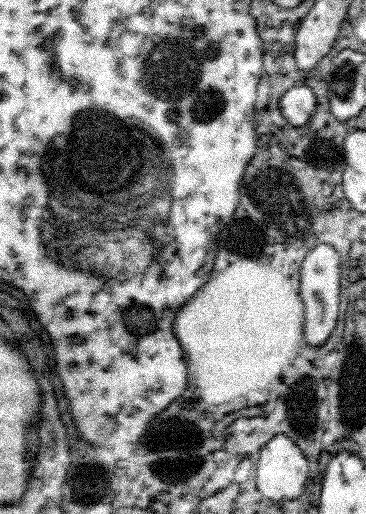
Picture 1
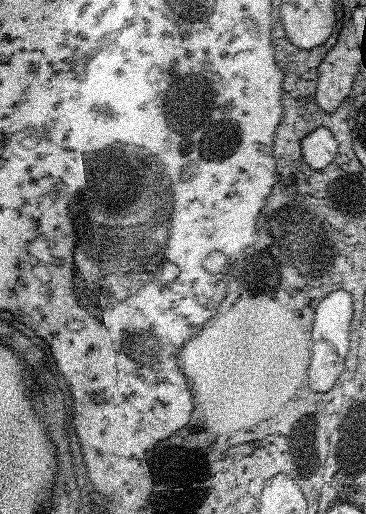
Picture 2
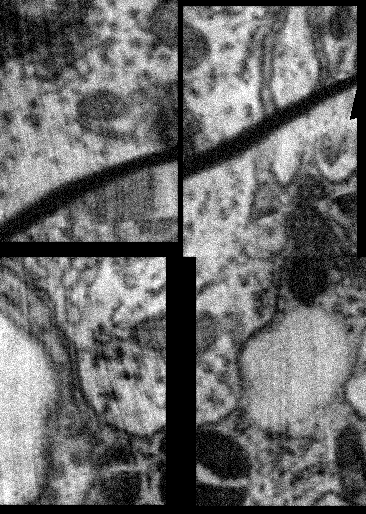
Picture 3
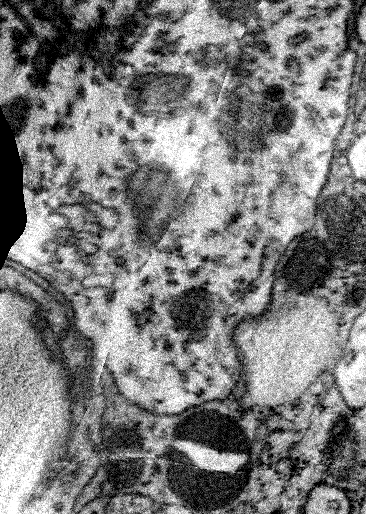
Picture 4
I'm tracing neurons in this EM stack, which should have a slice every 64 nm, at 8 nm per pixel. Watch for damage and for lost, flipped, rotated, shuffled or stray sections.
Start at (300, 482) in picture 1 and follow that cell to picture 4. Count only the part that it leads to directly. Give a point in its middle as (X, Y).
(327, 510)

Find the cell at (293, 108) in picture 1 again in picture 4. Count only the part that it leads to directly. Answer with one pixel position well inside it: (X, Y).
(365, 157)

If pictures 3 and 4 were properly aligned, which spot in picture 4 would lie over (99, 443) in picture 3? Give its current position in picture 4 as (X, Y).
(109, 426)

